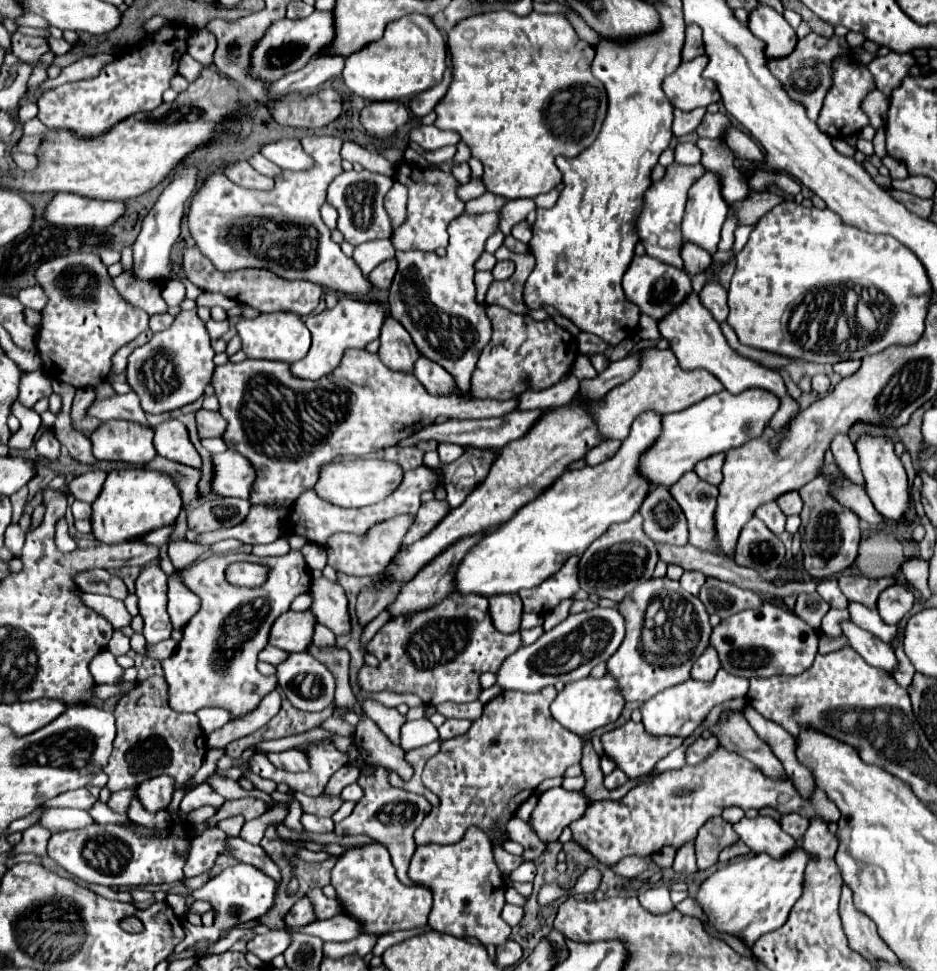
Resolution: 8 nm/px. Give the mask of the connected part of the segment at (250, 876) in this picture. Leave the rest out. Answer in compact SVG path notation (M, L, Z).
M239 862L235 866L225 868L221 874L211 878L203 888L192 893L195 900L207 900L211 902L213 910L217 912L215 926L217 928L233 928L235 924L247 924L263 916L271 906L275 898L275 880L271 880L267 874L259 872L251 864Z

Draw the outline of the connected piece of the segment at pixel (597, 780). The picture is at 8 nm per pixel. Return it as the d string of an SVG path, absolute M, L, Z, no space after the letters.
M587 744L585 752L583 752L581 766L583 766L583 776L585 776L583 796L589 798L589 804L595 802L595 800L617 800L617 798L623 798L627 790L631 790L633 786L639 784L637 780L629 780L627 784L623 784L623 786L619 786L615 790L607 790L603 786L603 772L599 768L599 756L595 754L591 744Z

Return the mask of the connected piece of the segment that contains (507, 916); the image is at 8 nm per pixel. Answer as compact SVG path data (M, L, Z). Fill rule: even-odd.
M505 904L501 916L503 916L503 920L513 928L513 926L517 926L517 924L521 922L521 918L523 918L523 908L519 908L519 906L511 906L511 904Z

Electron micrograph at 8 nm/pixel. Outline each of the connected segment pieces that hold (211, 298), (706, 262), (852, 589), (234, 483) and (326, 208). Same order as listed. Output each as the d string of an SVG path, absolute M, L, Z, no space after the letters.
M203 291L196 299L197 307L205 306L212 308L214 306L220 306L224 310L229 310L236 306L238 302L231 298L228 298L220 293L211 293Z
M685 244L685 248L681 250L681 258L683 258L683 270L691 276L697 276L711 266L709 252L695 248L695 244Z
M839 576L837 582L841 592L847 596L847 600L859 602L873 610L877 604L877 596L889 586L889 576L877 580L865 576Z
M237 450L213 454L213 464L215 464L213 490L221 496L237 496L249 500L257 478L253 464Z
M325 202L320 209L323 222L330 229L335 229L337 226L338 213L336 209L328 202Z

